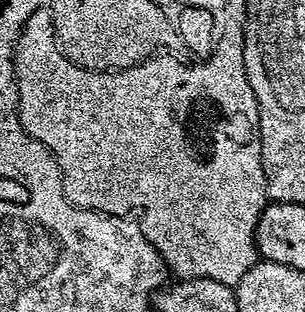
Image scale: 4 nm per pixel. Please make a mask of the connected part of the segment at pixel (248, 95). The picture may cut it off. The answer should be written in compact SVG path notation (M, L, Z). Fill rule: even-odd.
M43 19L31 22L28 33L23 42L23 56L29 56L33 50L37 50L37 66L33 70L25 70L25 59L19 58L19 70L21 71L21 89L23 98L35 98L35 118L29 120L26 126L27 134L31 138L44 138L45 143L51 145L61 156L61 168L65 168L65 192L77 200L77 204L89 204L89 208L109 208L111 215L129 216L132 208L138 212L139 223L143 234L159 250L159 254L165 259L165 267L174 277L198 280L199 278L211 278L215 282L235 286L251 270L251 266L259 259L257 251L257 223L259 222L266 203L269 200L269 191L265 185L265 171L261 165L261 131L259 130L259 106L251 86L247 82L247 70L243 66L243 50L245 49L244 23L229 24L225 29L220 29L216 37L216 47L212 55L204 62L191 62L184 64L177 60L176 55L156 56L150 60L144 60L142 64L131 66L127 70L118 72L100 72L91 74L78 71L76 65L68 65L65 60L59 58L58 49L54 44L49 44L51 27L46 26Z

